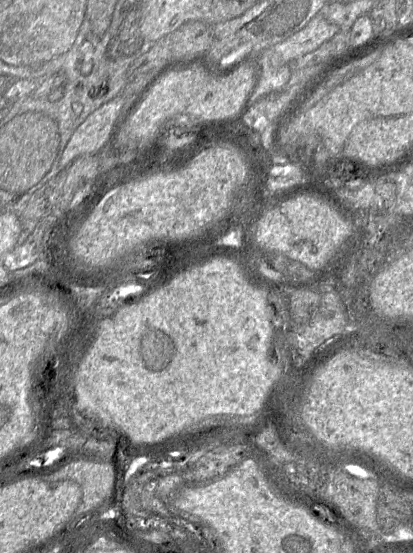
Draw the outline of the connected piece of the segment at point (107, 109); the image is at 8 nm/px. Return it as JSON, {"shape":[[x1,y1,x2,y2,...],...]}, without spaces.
{"shape":[[118,95,92,112,73,132,59,160,59,172,74,159,102,150,125,99]]}

